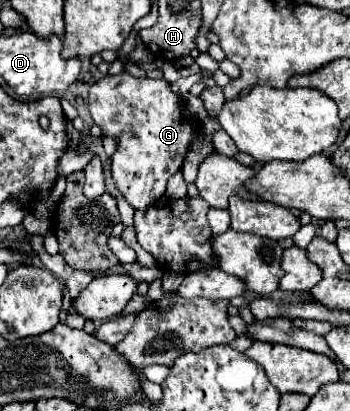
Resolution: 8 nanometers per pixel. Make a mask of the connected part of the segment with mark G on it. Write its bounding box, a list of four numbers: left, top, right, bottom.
[88,72,200,210]

